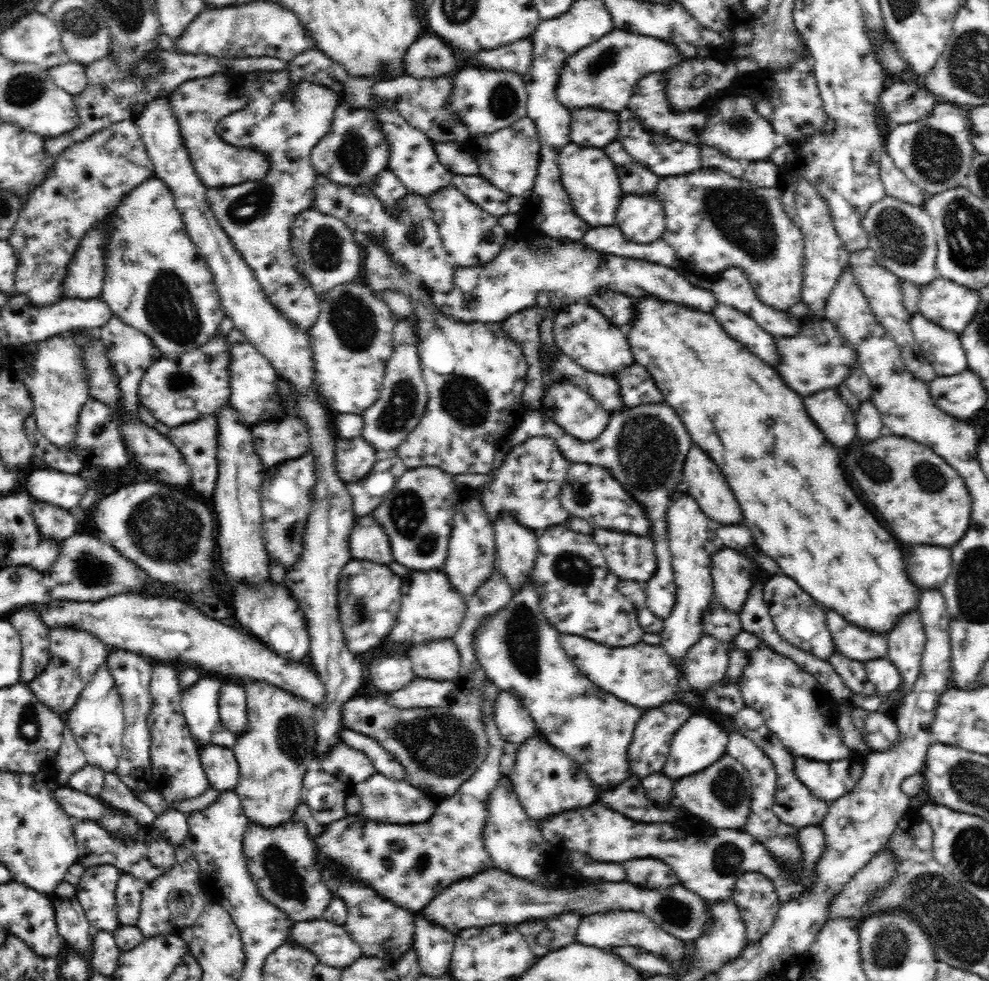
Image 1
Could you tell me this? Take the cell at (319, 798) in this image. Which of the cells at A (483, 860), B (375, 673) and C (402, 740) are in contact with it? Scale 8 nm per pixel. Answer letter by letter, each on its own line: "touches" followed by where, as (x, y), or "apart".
A: touches (334, 820)
B: apart
C: apart

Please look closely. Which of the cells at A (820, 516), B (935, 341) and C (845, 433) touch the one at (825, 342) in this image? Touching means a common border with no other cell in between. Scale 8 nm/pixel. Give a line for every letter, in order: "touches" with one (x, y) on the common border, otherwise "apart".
A: touches (786, 383)
B: apart
C: touches (819, 390)

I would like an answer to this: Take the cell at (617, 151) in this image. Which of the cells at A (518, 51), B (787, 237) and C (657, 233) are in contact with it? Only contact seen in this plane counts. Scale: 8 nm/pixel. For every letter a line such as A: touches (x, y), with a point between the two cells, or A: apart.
A: apart
B: touches (657, 184)
C: touches (639, 194)

